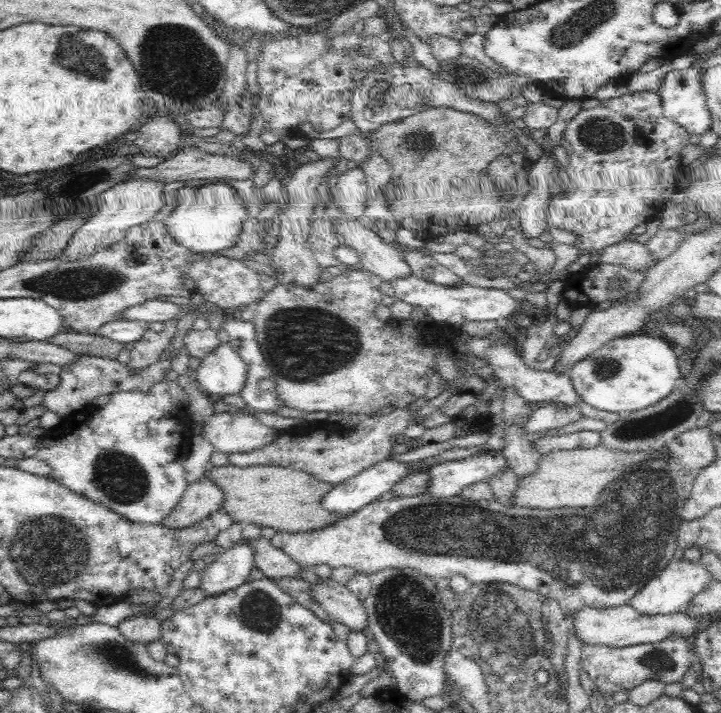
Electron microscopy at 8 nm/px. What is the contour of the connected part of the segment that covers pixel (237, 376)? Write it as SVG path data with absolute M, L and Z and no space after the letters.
M227 340L222 341L201 362L196 372L197 386L208 394L241 394L246 386L246 363L234 352Z

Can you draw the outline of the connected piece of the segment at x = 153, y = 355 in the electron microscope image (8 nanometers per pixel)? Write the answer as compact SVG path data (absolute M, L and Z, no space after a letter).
M147 328L141 339L130 346L128 368L133 370L134 373L148 368L150 364L158 362L161 354L168 348L170 343L170 340L164 340L162 334Z

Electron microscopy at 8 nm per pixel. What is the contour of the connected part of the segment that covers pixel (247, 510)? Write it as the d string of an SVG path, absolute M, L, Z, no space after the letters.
M233 465L210 467L205 471L212 482L224 493L222 509L234 523L254 524L274 528L277 532L298 533L320 530L332 526L348 515L336 515L323 509L321 498L333 489L334 484L322 482L306 472L280 466L236 467Z

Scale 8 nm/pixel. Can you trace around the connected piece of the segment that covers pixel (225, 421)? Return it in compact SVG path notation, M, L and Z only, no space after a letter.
M233 411L212 414L204 424L201 435L214 451L222 454L246 454L264 449L277 439L277 432L262 424L255 416L232 414Z

